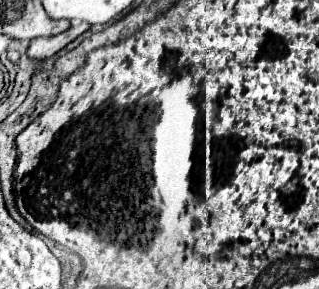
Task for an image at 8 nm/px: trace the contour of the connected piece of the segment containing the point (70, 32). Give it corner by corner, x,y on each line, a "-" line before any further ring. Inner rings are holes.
78,22
78,24
72,24
66,32
60,32
60,34
56,34
56,36
50,36
50,38
34,38
34,40
30,42
28,56
30,56
32,60
50,58
50,56
54,56
58,50
62,50
66,44
70,44
74,38
78,38
80,34
84,34
88,28
90,28
88,22

